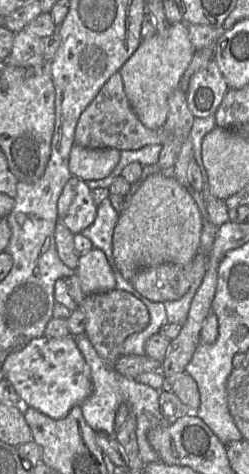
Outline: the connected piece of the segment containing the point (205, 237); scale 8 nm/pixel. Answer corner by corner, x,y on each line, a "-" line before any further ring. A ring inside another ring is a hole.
210,221
202,229
200,244
196,256
188,264
164,263
148,267
138,271
131,284
137,292
152,302
165,303
175,301
183,297
189,290
191,284
197,277
204,277
207,261
216,238
219,227

